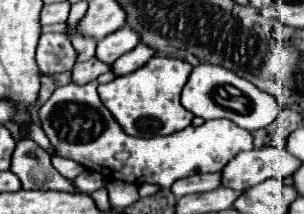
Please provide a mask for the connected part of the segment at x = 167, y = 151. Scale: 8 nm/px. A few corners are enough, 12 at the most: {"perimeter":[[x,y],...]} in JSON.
{"perimeter":[[97,81],[41,107],[57,155],[169,189],[217,173],[253,135],[229,119],[131,137]]}

